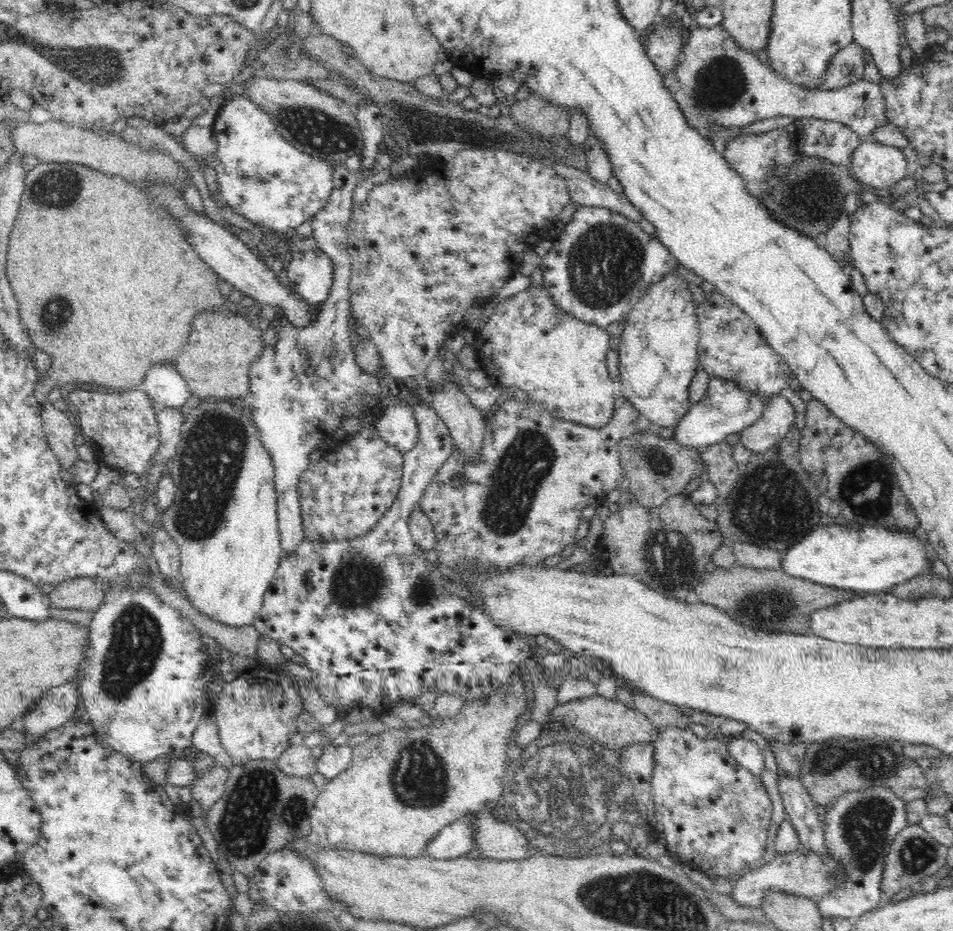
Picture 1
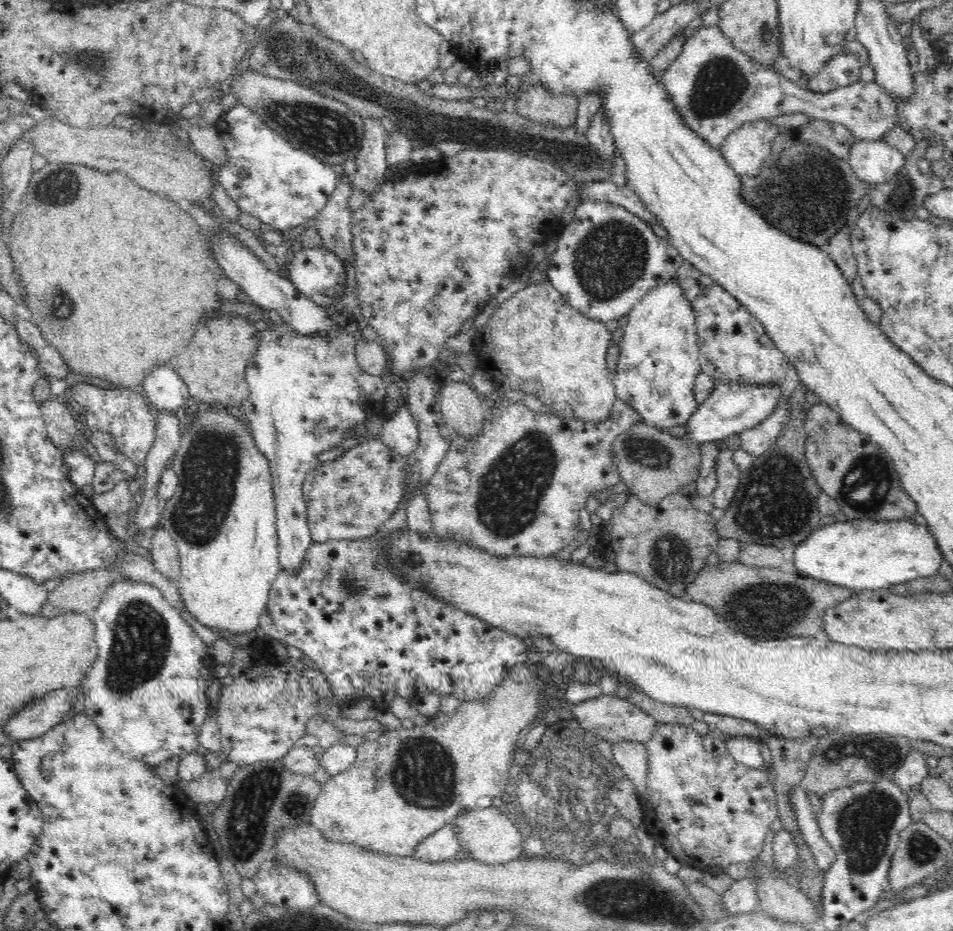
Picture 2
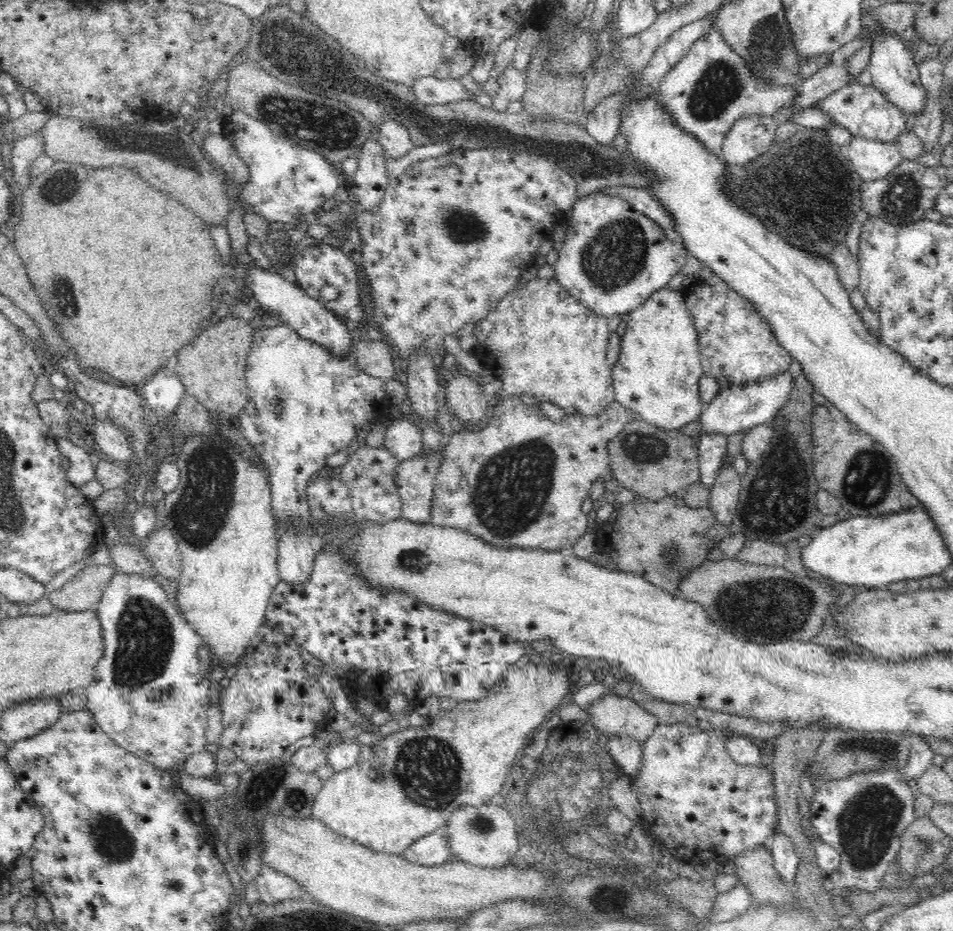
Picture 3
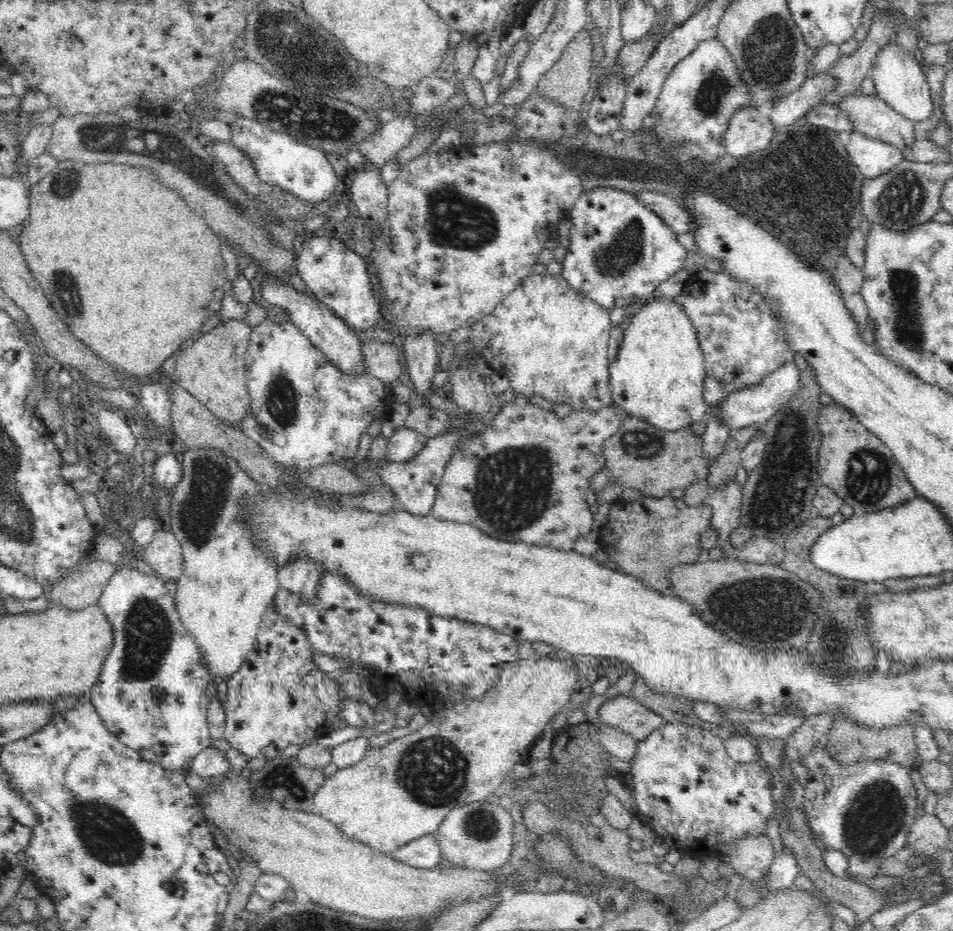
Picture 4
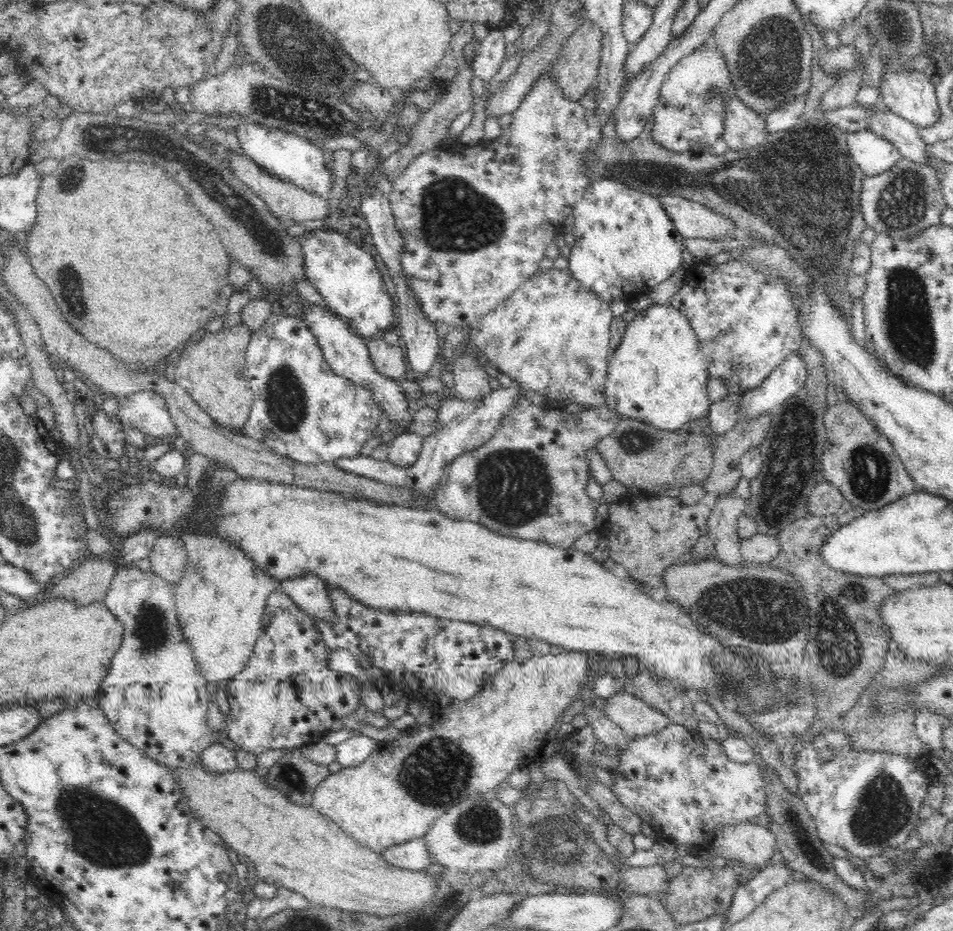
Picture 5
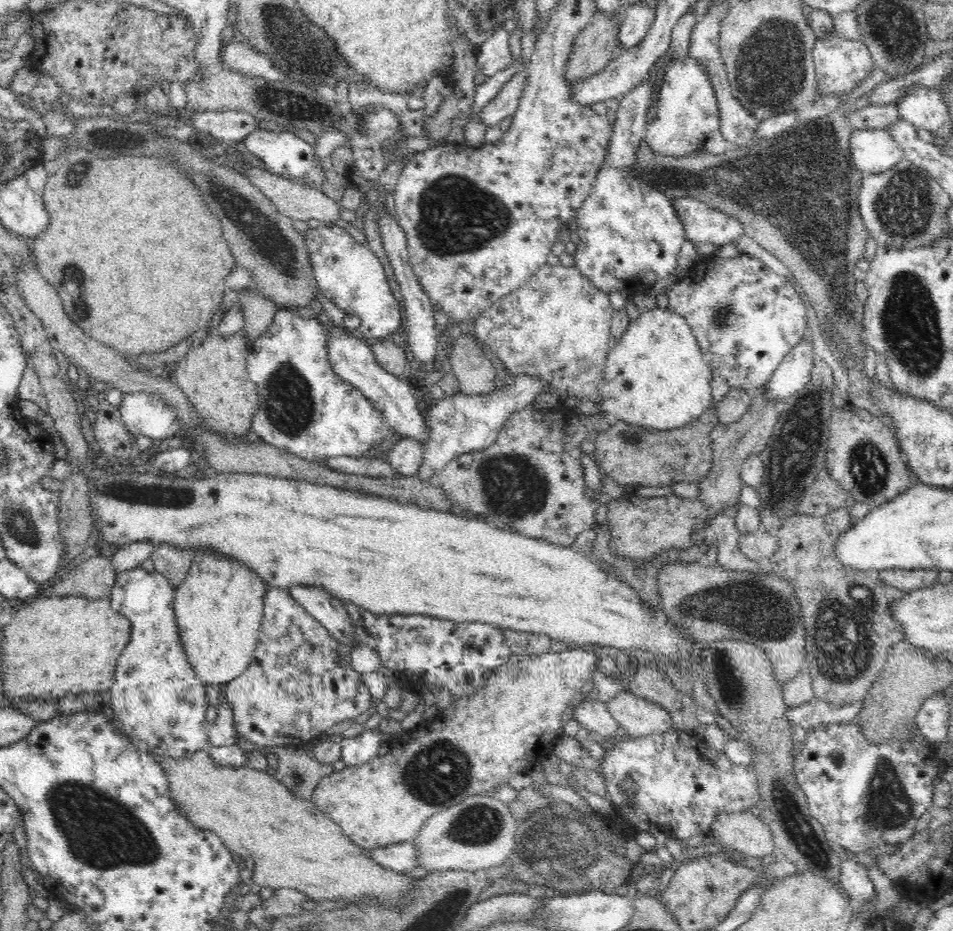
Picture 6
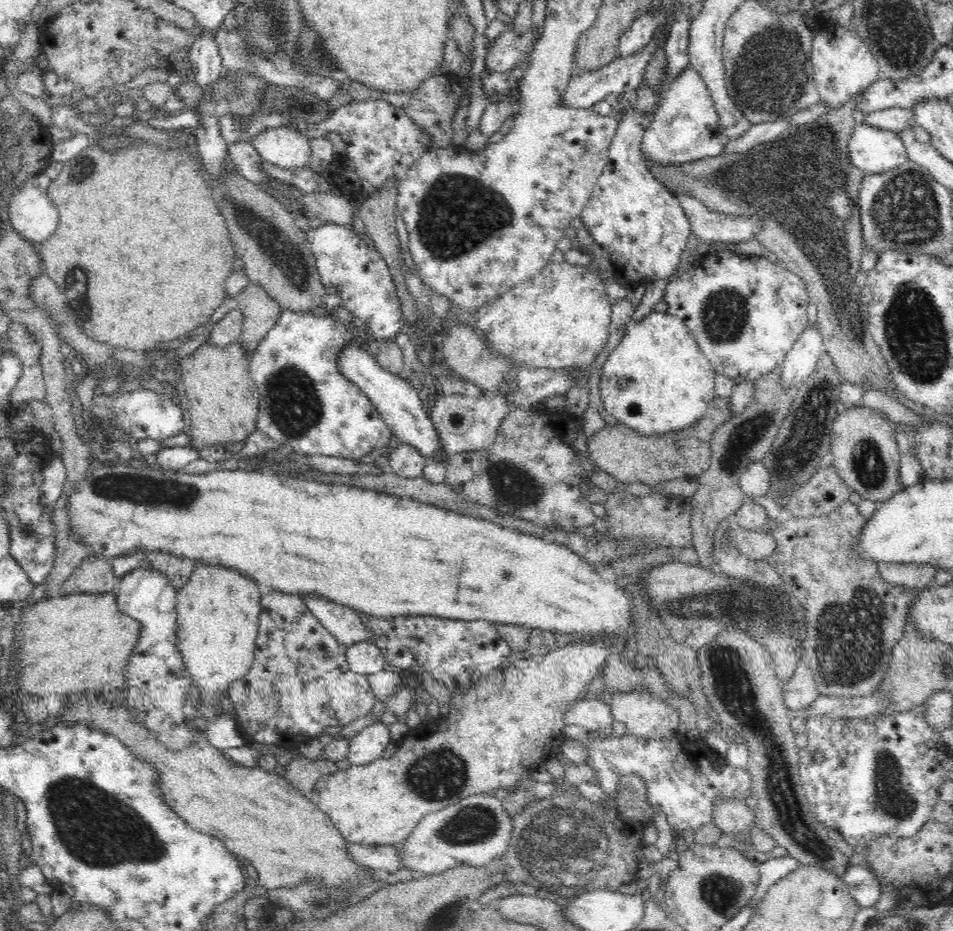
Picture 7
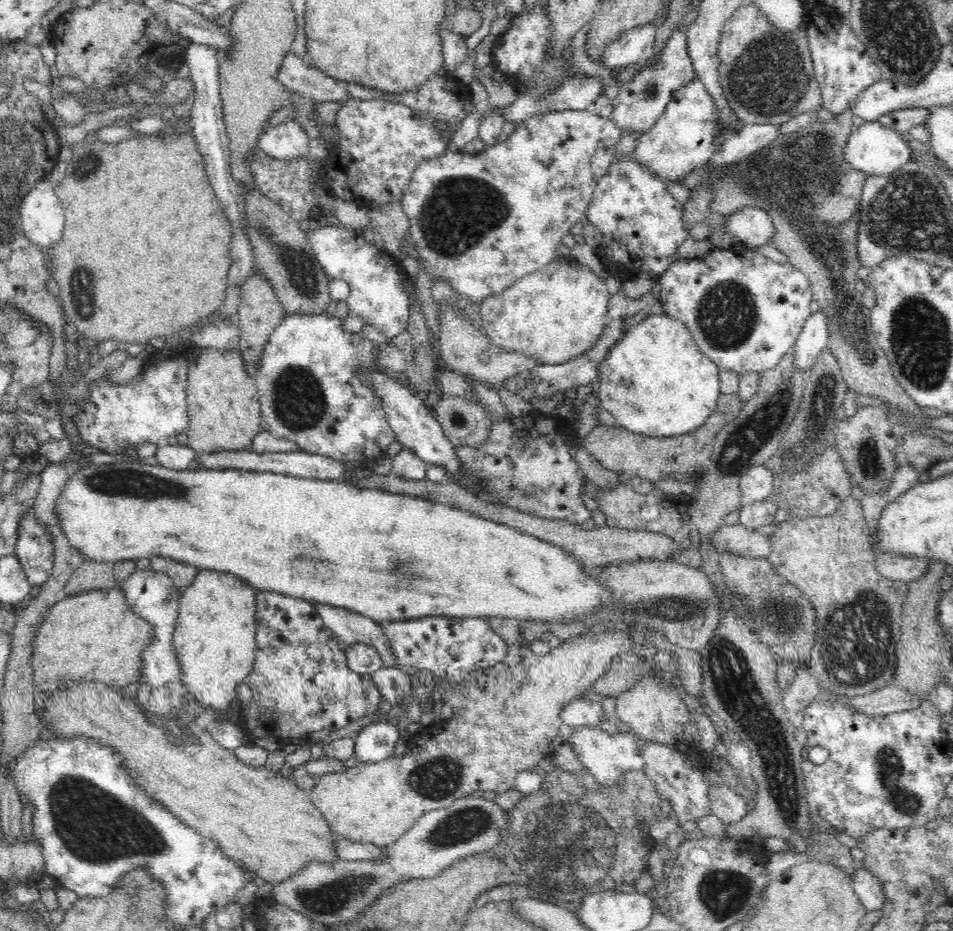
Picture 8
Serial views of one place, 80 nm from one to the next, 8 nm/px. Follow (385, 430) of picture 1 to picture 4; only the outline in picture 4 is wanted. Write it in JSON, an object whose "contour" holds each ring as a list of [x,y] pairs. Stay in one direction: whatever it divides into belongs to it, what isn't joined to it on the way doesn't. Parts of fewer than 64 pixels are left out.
{"contour":[[[406,425],[398,427],[387,439],[386,457],[394,462],[412,460],[424,448],[427,440],[427,436],[406,427]]]}

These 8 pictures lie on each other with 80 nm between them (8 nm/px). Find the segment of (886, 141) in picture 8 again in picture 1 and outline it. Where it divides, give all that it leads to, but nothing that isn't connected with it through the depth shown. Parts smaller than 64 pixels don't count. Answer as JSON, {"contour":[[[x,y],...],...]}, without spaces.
{"contour":[[[871,140],[860,142],[850,168],[861,184],[876,189],[890,189],[910,173],[902,150]]]}

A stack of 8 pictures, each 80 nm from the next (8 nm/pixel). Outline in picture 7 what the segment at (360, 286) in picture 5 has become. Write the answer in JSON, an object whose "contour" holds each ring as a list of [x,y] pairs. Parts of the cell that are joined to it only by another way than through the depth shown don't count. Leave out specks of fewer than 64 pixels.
{"contour":[[[324,222],[318,228],[310,228],[306,233],[307,246],[311,248],[316,266],[327,292],[339,292],[341,305],[366,326],[362,334],[365,340],[391,340],[395,334],[406,330],[406,321],[401,302],[396,292],[394,279],[387,262],[375,249],[360,240],[347,225]]]}

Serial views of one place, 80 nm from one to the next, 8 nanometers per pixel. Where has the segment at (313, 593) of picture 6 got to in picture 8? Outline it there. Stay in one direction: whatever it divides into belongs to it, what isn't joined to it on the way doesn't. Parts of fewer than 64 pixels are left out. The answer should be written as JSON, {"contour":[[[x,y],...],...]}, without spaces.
{"contour":[[[313,603],[313,607],[316,609],[318,617],[322,618],[326,628],[332,631],[341,642],[348,646],[356,643],[369,644],[382,657],[384,668],[399,667],[388,639],[384,631],[380,629],[380,624],[350,609],[322,603]]]}

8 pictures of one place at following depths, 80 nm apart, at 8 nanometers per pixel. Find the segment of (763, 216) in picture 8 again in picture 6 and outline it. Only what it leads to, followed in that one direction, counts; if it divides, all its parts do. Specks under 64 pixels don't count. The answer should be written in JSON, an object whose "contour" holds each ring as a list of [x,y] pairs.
{"contour":[[[673,197],[673,207],[682,221],[687,240],[694,243],[728,244],[745,234],[739,220],[694,198]]]}

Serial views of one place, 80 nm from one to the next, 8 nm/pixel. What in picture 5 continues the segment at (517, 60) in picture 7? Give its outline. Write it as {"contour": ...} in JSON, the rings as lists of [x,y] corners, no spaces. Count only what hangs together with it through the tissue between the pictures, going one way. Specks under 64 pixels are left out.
{"contour":[[[492,29],[486,39],[477,44],[473,61],[474,77],[488,84],[508,58],[510,50],[511,45],[505,42],[504,30]]]}

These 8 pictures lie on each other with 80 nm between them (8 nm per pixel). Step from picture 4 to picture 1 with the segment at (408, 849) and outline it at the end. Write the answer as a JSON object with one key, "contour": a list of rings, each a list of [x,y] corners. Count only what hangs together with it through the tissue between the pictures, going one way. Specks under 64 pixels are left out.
{"contour":[[[460,819],[445,826],[426,846],[426,855],[444,860],[466,857],[474,849],[474,829],[470,819]]]}

